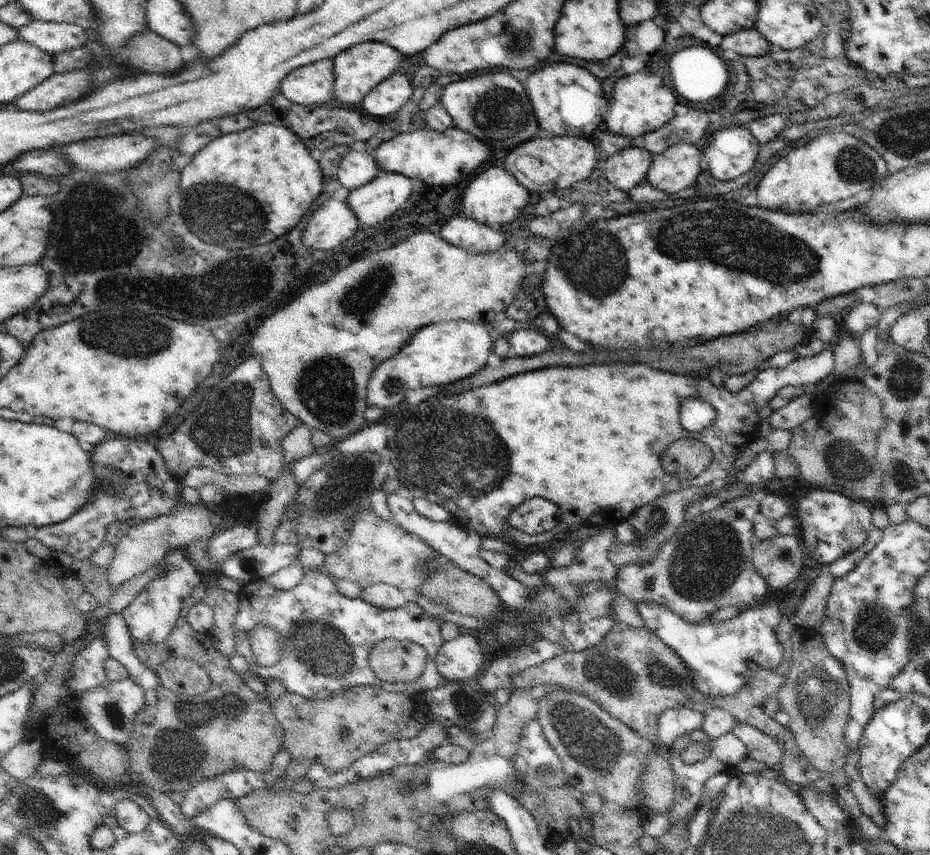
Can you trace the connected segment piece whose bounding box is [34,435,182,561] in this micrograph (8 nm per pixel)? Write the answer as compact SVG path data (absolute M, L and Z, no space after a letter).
M112 435L96 446L91 461L99 480L97 494L91 503L68 520L40 527L34 536L51 551L63 550L76 561L82 561L100 548L105 542L110 523L116 523L117 520L157 519L172 514L177 504L182 502L180 480L168 470L154 439Z

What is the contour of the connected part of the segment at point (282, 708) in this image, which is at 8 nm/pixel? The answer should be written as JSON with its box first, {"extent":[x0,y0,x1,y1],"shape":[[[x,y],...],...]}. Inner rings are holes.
{"extent":[270,685,426,791],"shape":[[[370,685],[350,687],[323,699],[307,699],[296,693],[285,692],[272,700],[271,705],[285,734],[283,748],[291,754],[286,777],[270,786],[274,791],[292,788],[313,764],[324,765],[331,773],[339,773],[362,756],[376,751],[381,744],[394,739],[412,738],[426,726],[426,714],[424,718],[414,716],[418,708],[409,696],[389,693]],[[344,730],[348,735],[341,740],[340,734]]]}

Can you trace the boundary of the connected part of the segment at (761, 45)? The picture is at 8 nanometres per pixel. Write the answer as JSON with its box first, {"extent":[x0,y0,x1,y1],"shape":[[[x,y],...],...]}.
{"extent":[720,27,771,57],"shape":[[[754,27],[723,36],[720,48],[732,50],[743,57],[763,57],[771,52],[768,40]]]}

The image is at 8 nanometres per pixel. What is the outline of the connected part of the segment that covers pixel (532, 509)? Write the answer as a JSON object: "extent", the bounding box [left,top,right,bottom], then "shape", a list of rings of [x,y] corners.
{"extent":[507,497,561,535],"shape":[[[532,497],[518,505],[507,518],[507,528],[528,535],[539,535],[553,529],[561,519],[560,507],[542,497]]]}

